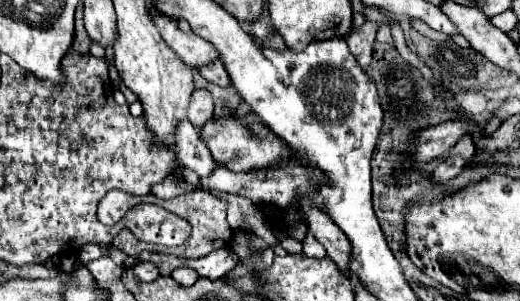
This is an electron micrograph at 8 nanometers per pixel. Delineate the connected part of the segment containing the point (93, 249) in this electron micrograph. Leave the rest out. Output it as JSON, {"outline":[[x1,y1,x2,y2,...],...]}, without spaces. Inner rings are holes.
{"outline":[[92,243,84,245,84,247,76,253,76,259,78,259,80,265,88,265,88,263,92,263,92,261,98,259,98,257,102,257,102,251,100,251,98,245,92,245]]}

